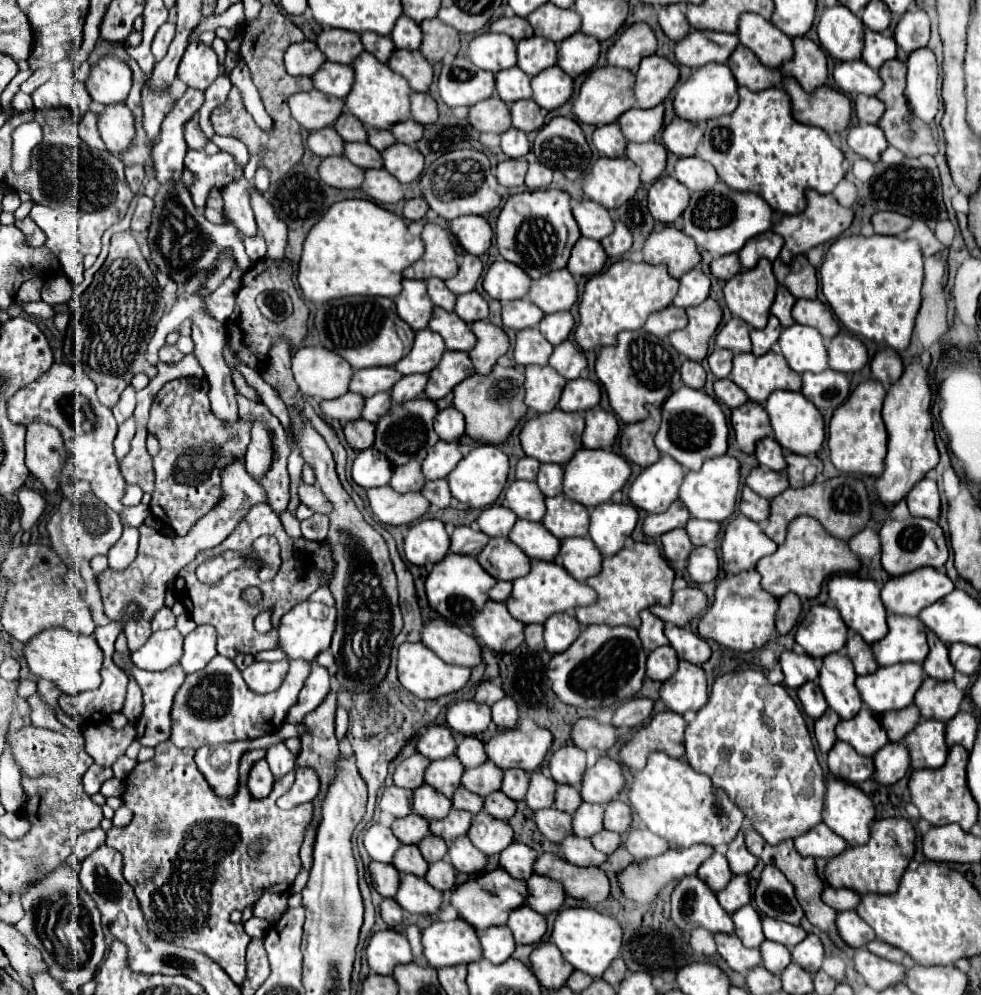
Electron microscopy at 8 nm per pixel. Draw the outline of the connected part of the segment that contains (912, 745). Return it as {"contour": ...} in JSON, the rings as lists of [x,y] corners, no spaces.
{"contour":[[[923,719],[917,727],[907,733],[911,765],[915,769],[925,767],[941,767],[947,759],[947,743],[945,743],[945,723],[937,719]]]}

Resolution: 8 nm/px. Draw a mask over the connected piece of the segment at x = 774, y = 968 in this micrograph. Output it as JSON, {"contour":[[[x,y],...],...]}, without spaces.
{"contour":[[[763,941],[759,949],[761,949],[761,957],[763,957],[761,965],[775,975],[779,975],[791,963],[791,953],[785,945],[779,945],[775,941]]]}

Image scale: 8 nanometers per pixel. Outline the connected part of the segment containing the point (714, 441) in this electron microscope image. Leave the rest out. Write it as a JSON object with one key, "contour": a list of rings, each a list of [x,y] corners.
{"contour":[[[681,385],[677,391],[671,393],[671,397],[661,407],[661,427],[655,435],[655,447],[671,455],[677,463],[681,463],[687,471],[699,471],[705,459],[723,455],[727,451],[727,421],[719,407],[719,403],[709,397],[703,389],[693,389],[687,385]]]}

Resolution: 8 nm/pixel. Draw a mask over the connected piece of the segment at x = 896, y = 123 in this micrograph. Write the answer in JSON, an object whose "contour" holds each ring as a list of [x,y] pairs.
{"contour":[[[891,59],[891,61],[883,63],[883,67],[879,69],[879,75],[883,79],[883,89],[877,93],[877,99],[881,99],[885,103],[885,113],[877,125],[885,133],[887,143],[897,147],[899,151],[903,151],[907,157],[919,157],[923,153],[935,155],[937,153],[937,141],[933,139],[931,129],[923,121],[913,123],[911,113],[907,109],[905,95],[903,95],[903,91],[905,91],[905,65],[899,59]]]}

